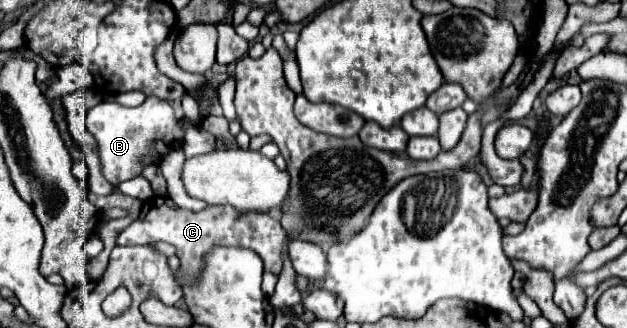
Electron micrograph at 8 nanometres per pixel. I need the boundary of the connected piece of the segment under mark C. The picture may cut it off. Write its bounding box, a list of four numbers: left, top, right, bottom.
[117,196,285,274]

